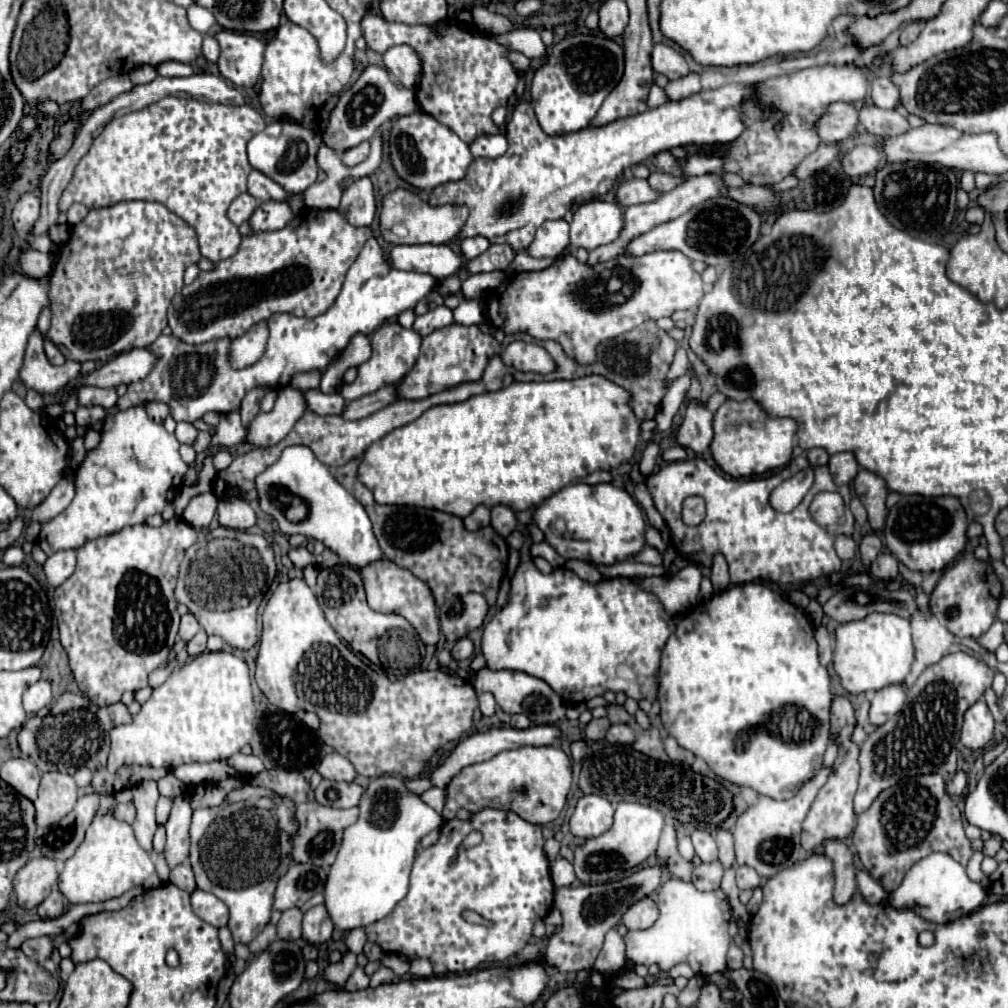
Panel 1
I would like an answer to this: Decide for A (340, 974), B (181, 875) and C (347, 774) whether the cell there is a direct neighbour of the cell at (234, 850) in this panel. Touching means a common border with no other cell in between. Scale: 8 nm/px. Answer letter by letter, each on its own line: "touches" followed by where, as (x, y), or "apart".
A: apart
B: touches (192, 872)
C: apart

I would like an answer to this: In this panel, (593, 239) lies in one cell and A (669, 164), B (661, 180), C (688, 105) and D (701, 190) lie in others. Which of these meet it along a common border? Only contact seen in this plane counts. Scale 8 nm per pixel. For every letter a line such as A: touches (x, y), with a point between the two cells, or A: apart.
A: apart
B: apart
C: touches (586, 201)
D: touches (619, 234)

